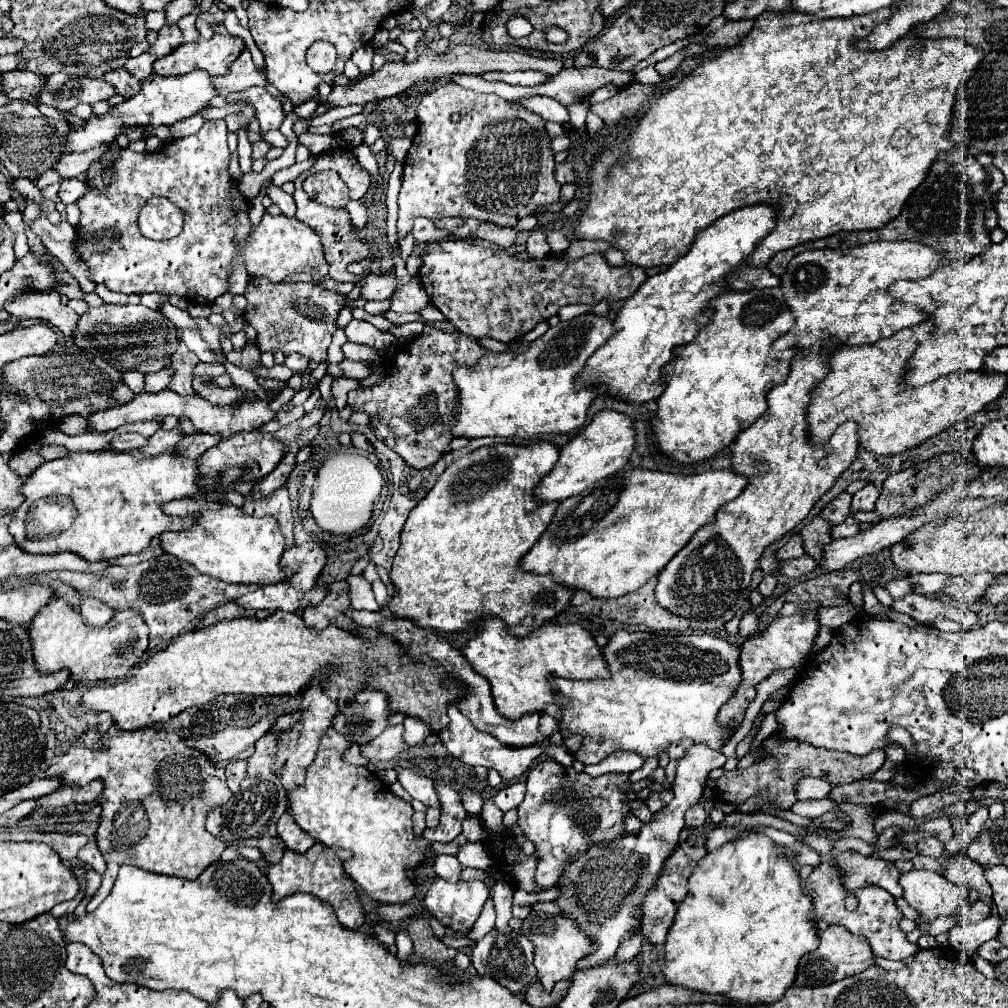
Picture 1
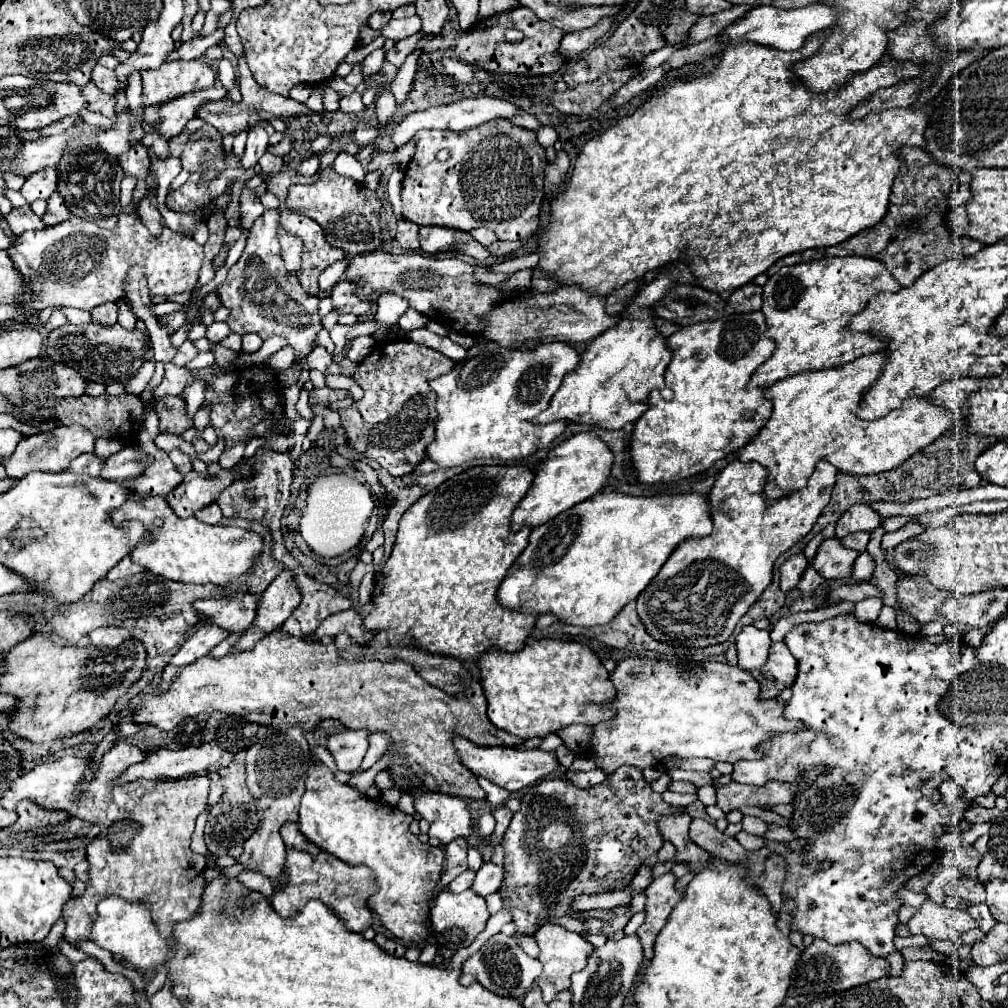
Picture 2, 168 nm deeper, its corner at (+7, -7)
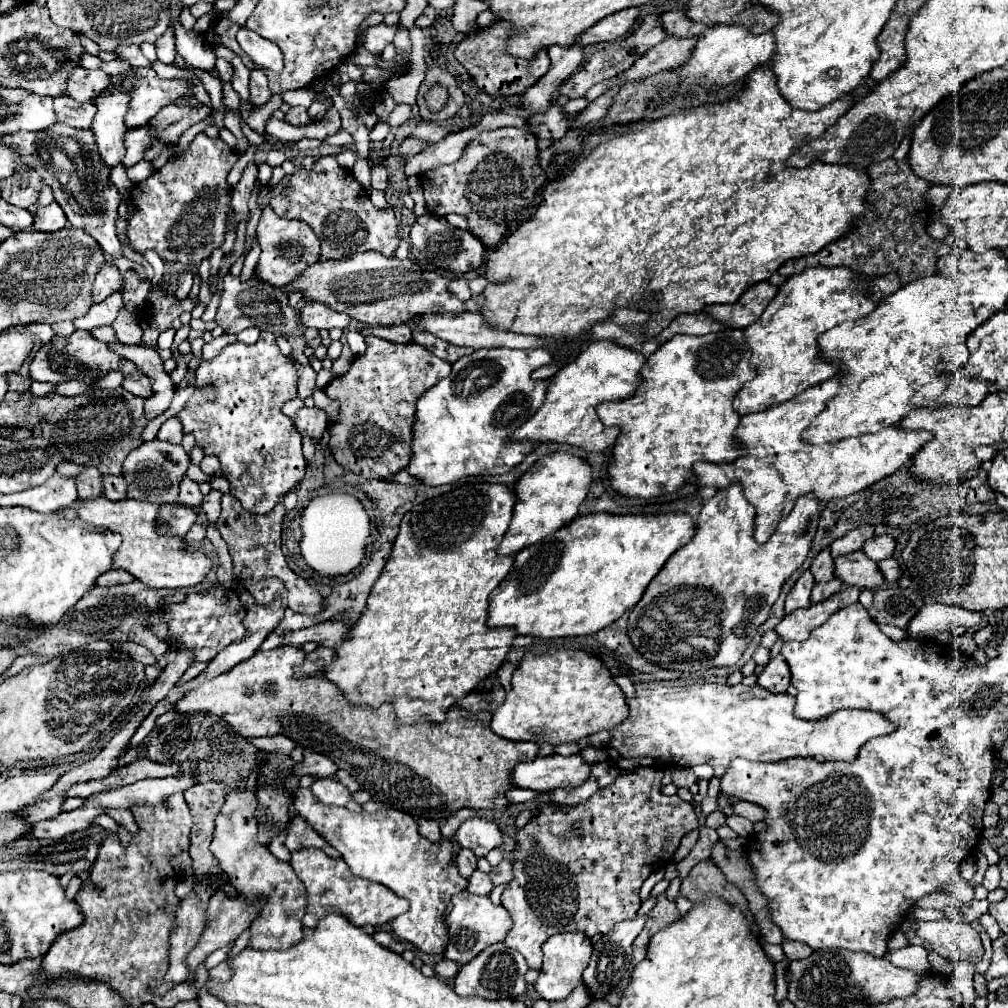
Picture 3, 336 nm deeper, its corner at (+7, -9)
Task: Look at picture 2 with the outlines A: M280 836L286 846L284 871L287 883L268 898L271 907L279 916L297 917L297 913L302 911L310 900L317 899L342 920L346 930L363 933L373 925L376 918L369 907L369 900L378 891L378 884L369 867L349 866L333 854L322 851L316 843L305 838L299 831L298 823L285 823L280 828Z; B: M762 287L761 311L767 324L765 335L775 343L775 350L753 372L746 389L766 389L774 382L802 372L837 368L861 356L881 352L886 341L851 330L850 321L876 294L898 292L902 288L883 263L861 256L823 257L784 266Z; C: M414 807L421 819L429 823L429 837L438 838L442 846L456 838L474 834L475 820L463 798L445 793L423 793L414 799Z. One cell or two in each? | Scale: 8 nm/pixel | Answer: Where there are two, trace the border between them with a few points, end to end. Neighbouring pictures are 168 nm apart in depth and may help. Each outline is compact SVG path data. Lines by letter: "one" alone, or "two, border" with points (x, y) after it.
A: two, border (286, 847), (291, 846), (311, 854), (321, 851)
B: one
C: one

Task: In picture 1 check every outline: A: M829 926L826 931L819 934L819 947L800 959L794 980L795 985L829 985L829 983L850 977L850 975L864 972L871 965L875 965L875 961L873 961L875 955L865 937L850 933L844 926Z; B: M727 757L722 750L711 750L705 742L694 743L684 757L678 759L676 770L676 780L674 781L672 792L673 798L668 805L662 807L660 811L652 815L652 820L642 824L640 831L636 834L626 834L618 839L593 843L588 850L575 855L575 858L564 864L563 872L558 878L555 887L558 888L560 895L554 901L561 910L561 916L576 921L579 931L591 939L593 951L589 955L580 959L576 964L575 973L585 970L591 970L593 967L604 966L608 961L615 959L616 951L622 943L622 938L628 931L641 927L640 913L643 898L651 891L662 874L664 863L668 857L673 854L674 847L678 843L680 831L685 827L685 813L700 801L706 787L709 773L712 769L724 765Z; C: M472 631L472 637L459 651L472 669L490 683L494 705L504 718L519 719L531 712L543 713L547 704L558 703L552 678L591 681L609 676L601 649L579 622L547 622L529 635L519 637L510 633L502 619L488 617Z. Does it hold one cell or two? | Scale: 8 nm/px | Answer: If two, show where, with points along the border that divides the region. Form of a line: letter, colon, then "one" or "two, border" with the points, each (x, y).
A: one
B: one
C: one

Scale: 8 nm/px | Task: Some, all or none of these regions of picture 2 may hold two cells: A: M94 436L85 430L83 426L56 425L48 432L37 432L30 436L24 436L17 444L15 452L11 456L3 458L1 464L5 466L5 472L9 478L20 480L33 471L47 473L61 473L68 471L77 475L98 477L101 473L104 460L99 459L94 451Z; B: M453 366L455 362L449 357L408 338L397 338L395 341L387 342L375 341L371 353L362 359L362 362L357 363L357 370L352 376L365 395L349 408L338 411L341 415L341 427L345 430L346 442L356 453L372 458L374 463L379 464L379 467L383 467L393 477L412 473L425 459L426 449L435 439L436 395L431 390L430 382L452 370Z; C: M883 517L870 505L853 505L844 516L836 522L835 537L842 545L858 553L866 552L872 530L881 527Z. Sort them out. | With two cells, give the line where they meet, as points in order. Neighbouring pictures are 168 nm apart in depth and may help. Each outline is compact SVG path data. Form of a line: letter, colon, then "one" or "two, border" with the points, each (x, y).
A: two, border (92, 453), (85, 452), (77, 455), (68, 464), (68, 470)
B: one
C: two, border (869, 532), (866, 530), (853, 531), (841, 540)

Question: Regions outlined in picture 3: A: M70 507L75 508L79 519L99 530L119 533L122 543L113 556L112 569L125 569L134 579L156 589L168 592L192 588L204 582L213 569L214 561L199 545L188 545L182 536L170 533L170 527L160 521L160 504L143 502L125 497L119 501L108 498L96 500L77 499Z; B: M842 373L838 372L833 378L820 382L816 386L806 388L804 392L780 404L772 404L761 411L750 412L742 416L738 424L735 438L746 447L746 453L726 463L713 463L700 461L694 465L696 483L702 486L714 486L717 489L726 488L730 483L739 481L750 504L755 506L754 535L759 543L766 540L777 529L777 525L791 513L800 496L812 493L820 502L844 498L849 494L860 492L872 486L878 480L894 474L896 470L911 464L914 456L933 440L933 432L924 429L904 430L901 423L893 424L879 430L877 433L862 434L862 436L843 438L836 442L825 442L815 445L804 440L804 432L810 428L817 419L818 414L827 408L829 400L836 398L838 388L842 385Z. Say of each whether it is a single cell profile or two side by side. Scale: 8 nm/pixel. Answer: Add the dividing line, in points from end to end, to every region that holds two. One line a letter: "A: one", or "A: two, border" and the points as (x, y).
A: one
B: one

